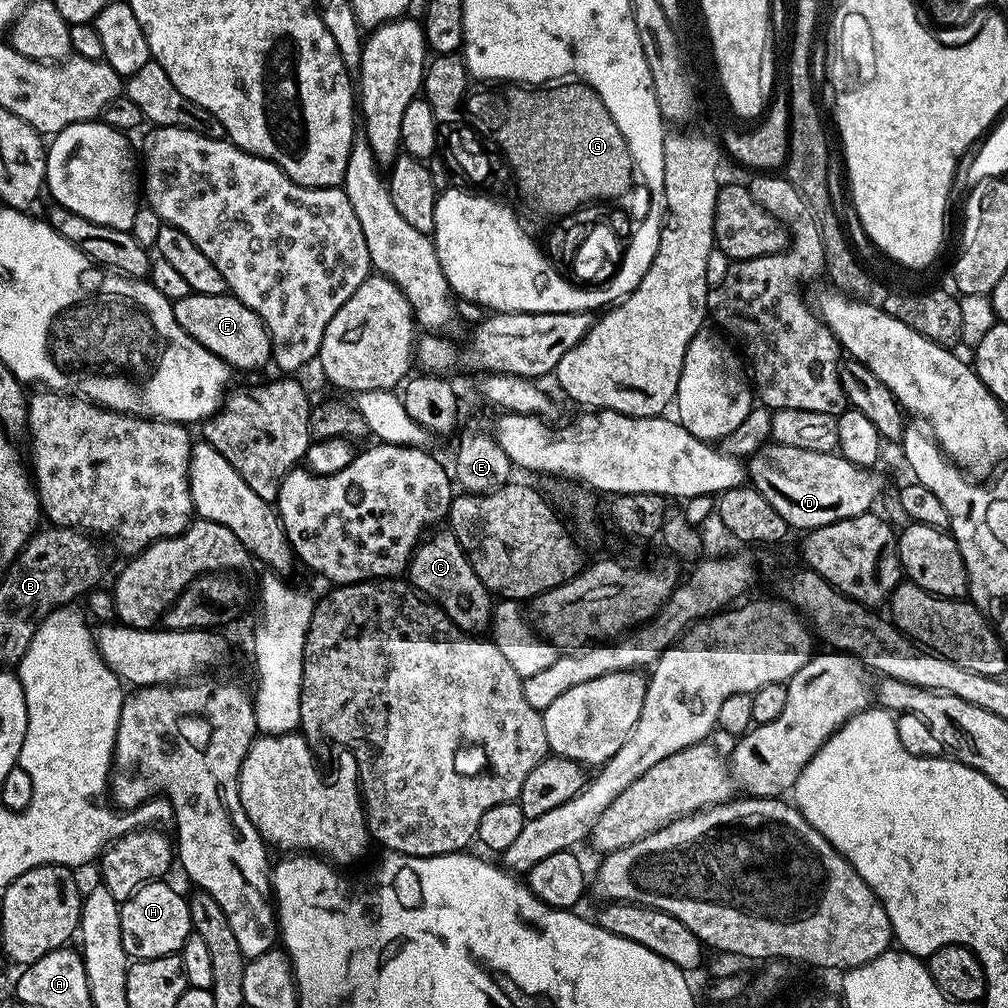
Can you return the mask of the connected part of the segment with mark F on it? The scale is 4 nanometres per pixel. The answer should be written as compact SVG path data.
M192 291L186 298L173 300L172 309L174 318L178 318L178 326L182 326L182 330L186 330L194 342L206 346L210 354L224 361L229 368L252 372L271 361L272 339L262 318L236 296L211 296Z

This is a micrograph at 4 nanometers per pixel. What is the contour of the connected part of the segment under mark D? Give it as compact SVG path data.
M769 442L763 448L753 452L746 464L746 476L751 487L758 489L762 498L786 518L789 529L811 530L830 526L830 522L838 522L846 518L860 516L863 512L873 511L876 499L884 488L884 480L871 467L850 462L836 452L815 452L814 450L798 450L798 446L782 446Z

